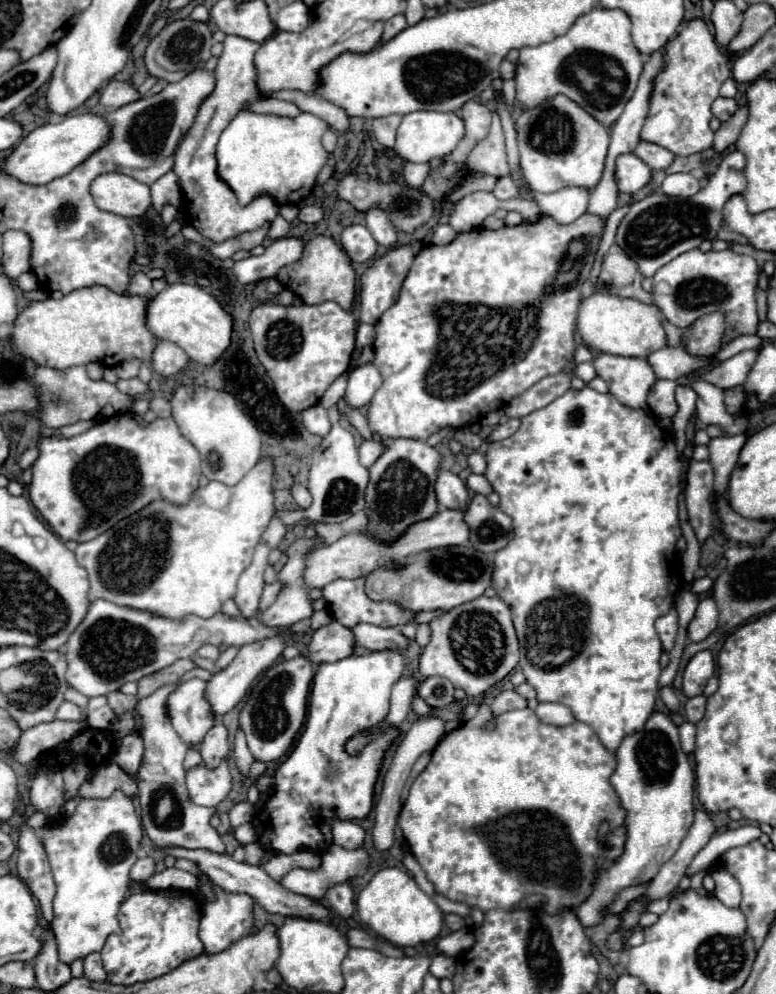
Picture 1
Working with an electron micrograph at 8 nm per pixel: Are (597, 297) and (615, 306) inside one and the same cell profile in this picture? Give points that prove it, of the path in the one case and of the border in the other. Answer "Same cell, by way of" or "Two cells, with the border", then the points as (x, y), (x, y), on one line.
Same cell, by way of (606, 303)

